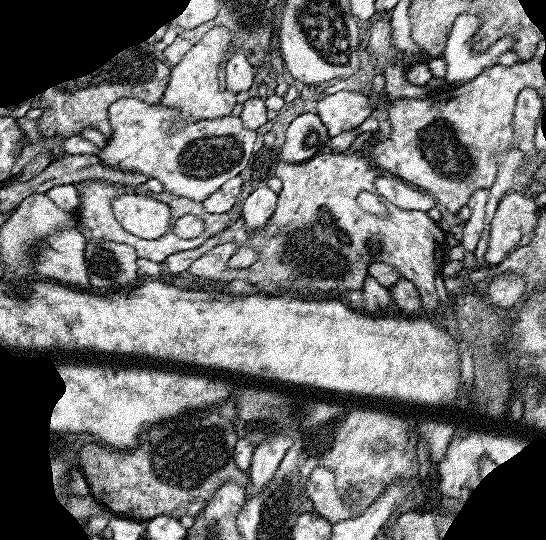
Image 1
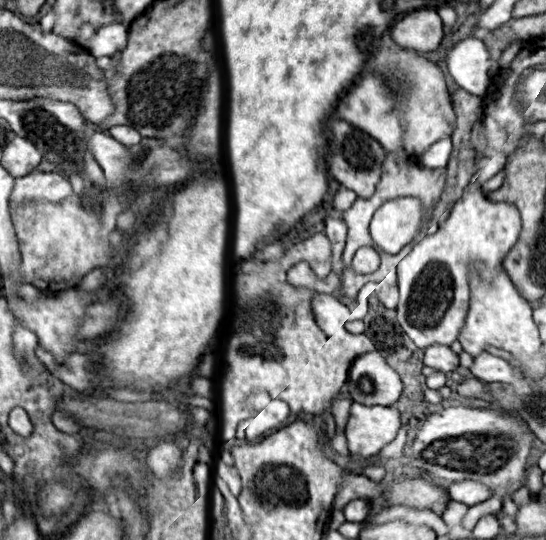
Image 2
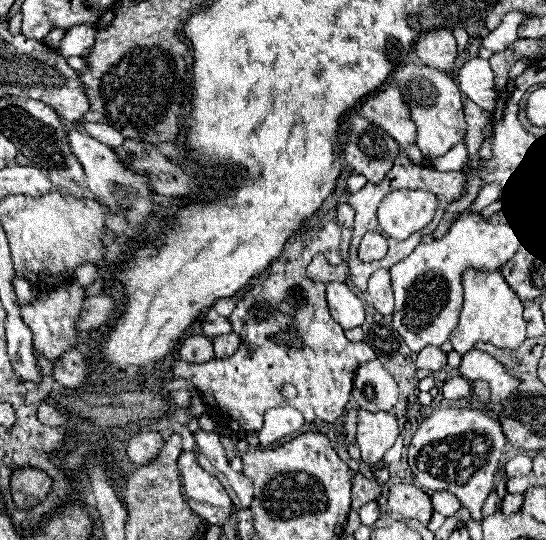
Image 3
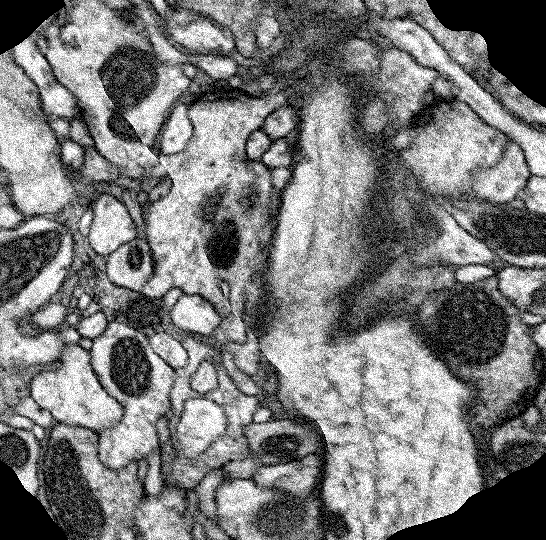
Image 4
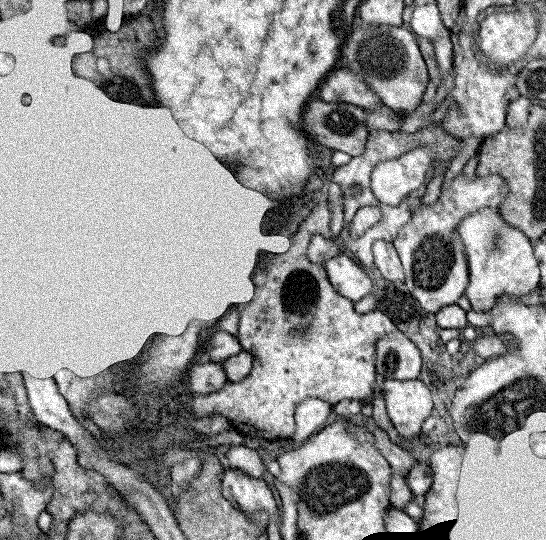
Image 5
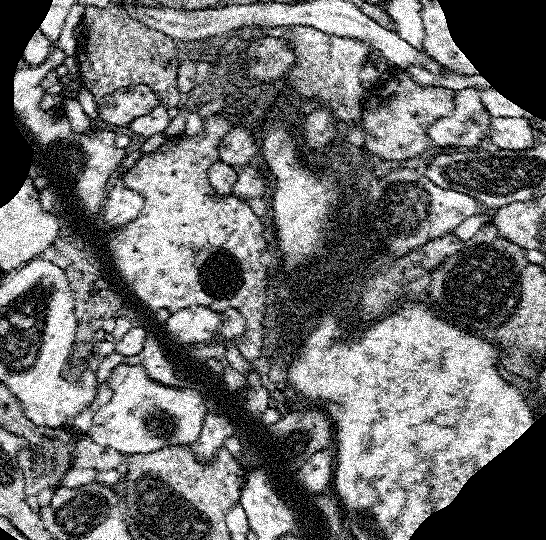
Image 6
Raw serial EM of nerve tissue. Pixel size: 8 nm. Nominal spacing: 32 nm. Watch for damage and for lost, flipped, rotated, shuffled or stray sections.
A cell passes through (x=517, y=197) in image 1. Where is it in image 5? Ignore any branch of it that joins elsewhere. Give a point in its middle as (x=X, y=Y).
(x=252, y=498)

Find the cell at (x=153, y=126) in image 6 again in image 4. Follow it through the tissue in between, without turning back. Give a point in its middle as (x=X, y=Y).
(x=223, y=67)

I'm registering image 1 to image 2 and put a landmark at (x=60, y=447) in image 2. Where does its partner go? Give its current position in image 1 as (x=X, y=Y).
(x=540, y=397)

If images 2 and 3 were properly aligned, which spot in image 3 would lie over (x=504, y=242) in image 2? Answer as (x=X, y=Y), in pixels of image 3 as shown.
(x=502, y=255)

